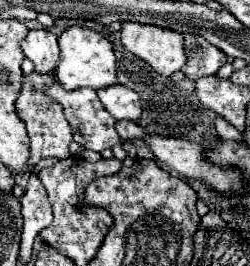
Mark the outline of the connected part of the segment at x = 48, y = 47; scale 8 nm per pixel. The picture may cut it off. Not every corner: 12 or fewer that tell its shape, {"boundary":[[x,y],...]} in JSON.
{"boundary":[[30,30],[20,50],[34,72],[54,72],[58,38],[50,30]]}

